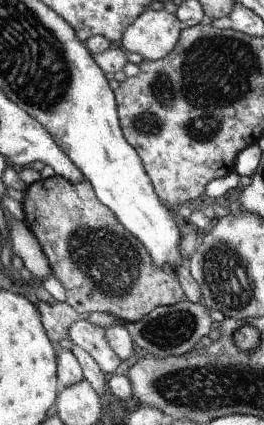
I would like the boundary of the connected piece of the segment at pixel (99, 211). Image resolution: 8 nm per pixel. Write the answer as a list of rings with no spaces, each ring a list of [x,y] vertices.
[[[55,176],[30,185],[22,202],[24,222],[37,237],[55,277],[62,281],[68,302],[79,313],[111,313],[121,323],[136,322],[159,306],[187,300],[171,267],[159,269],[145,245],[96,196],[85,178],[73,183]]]

